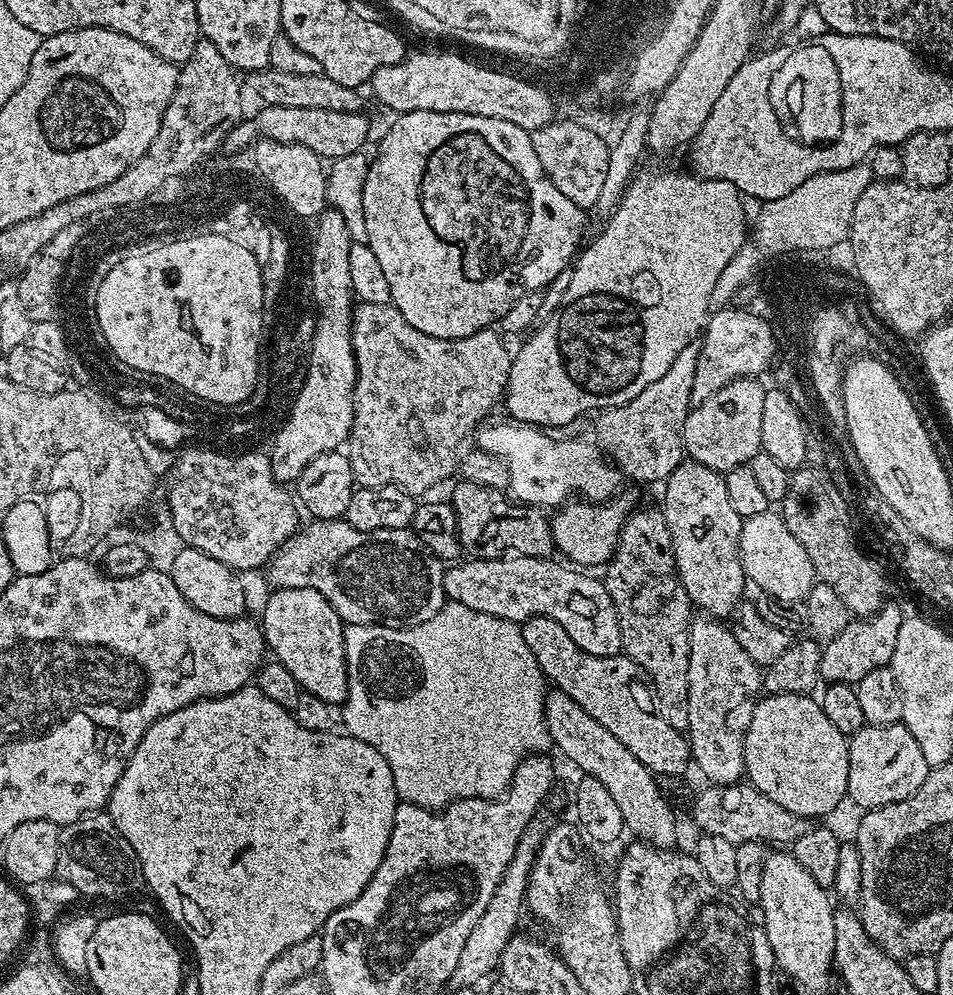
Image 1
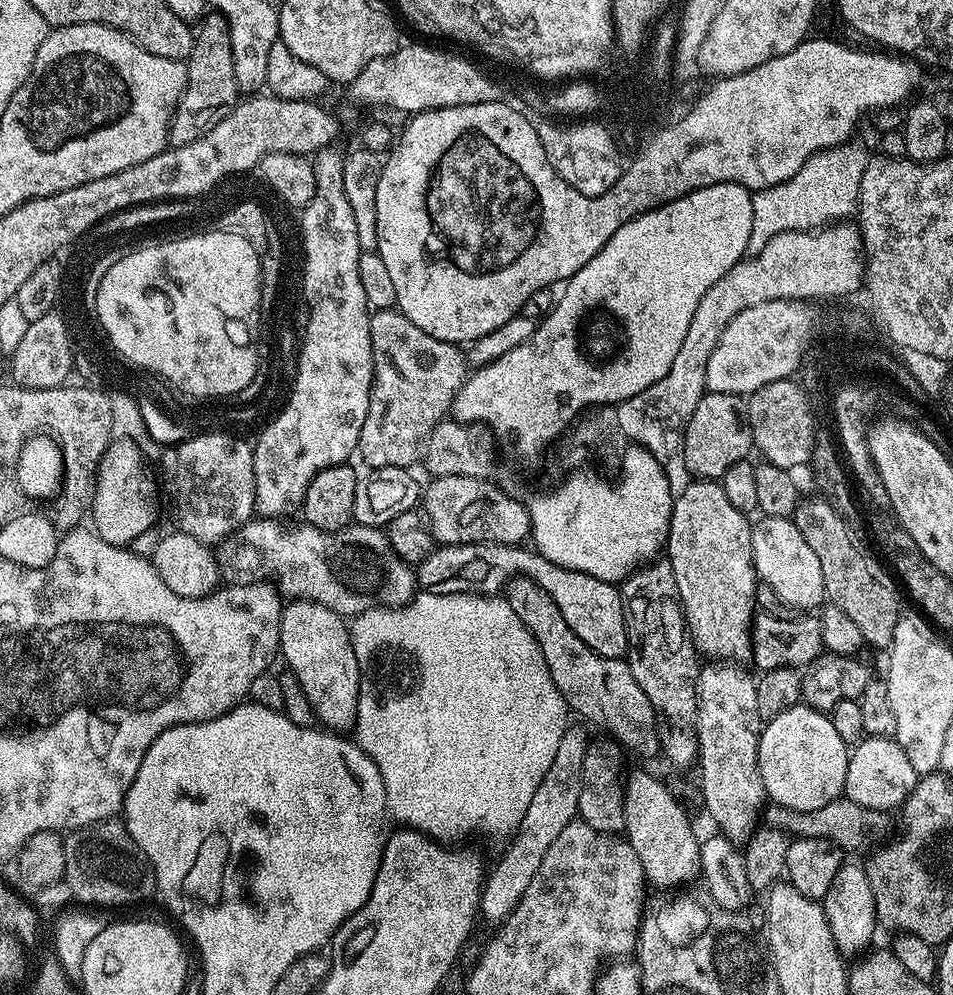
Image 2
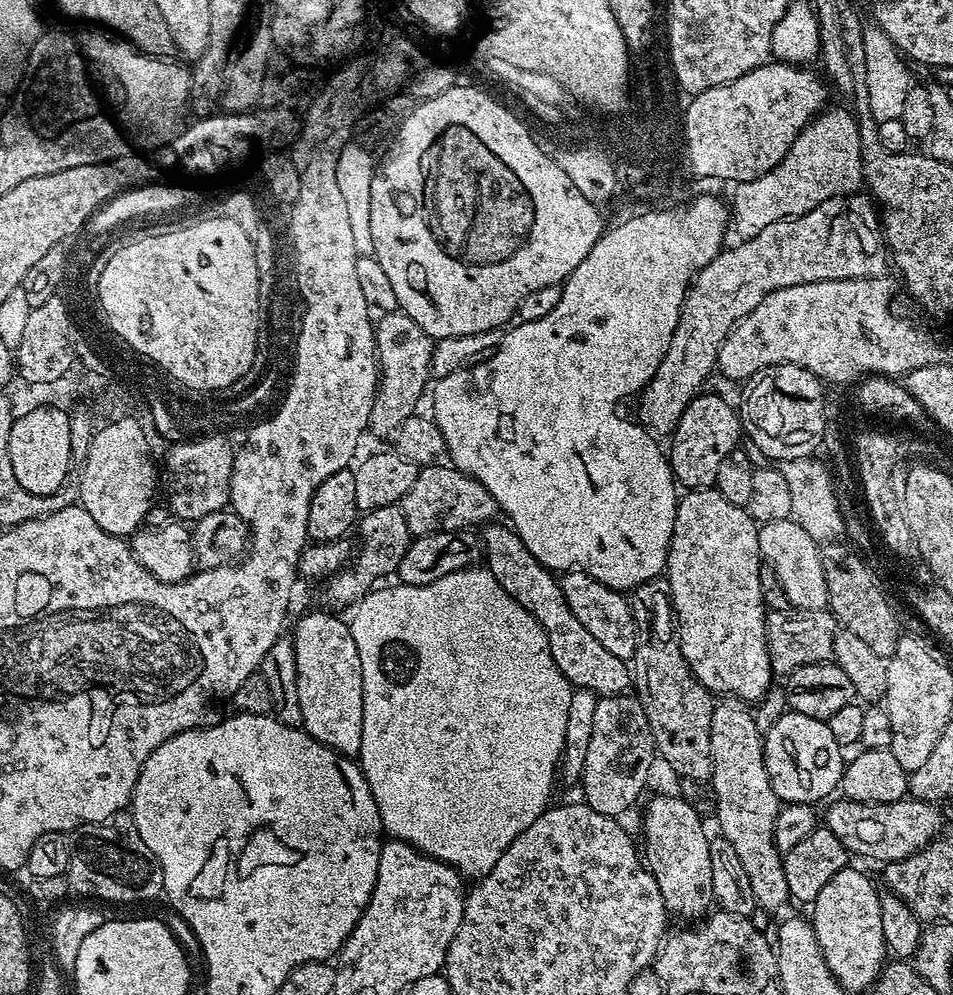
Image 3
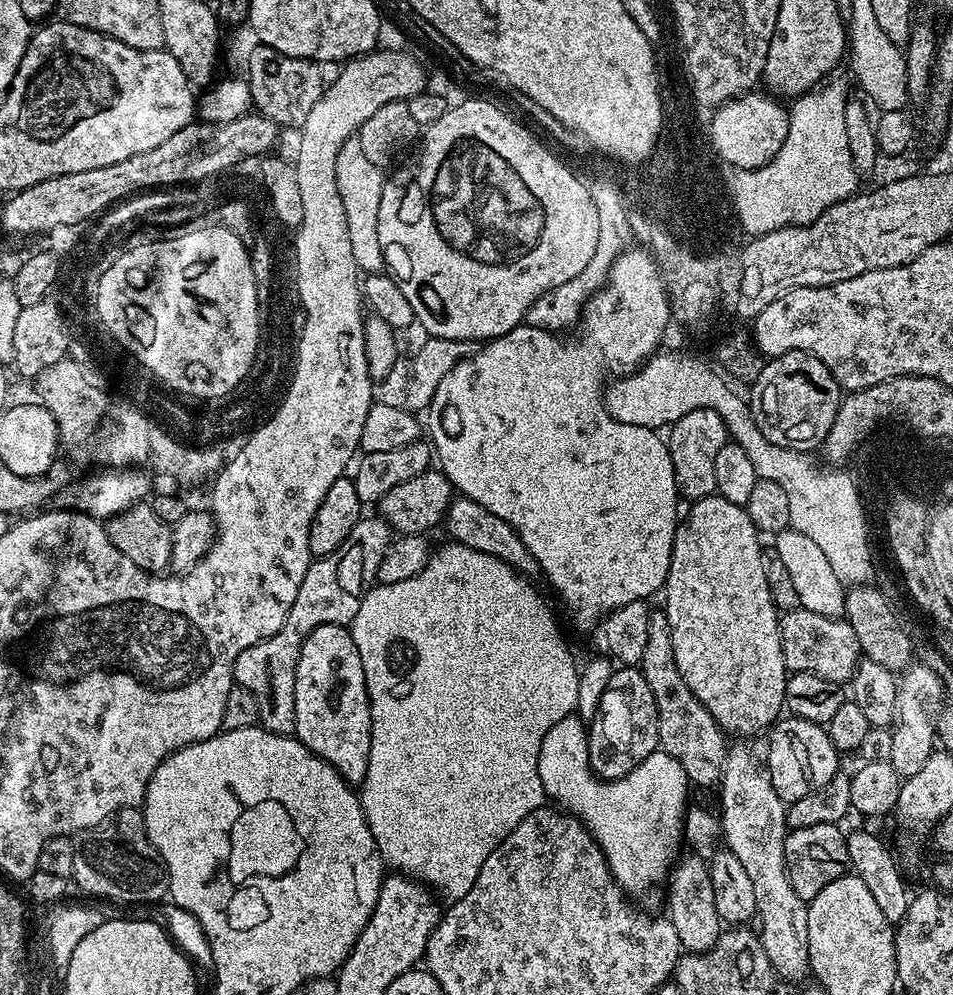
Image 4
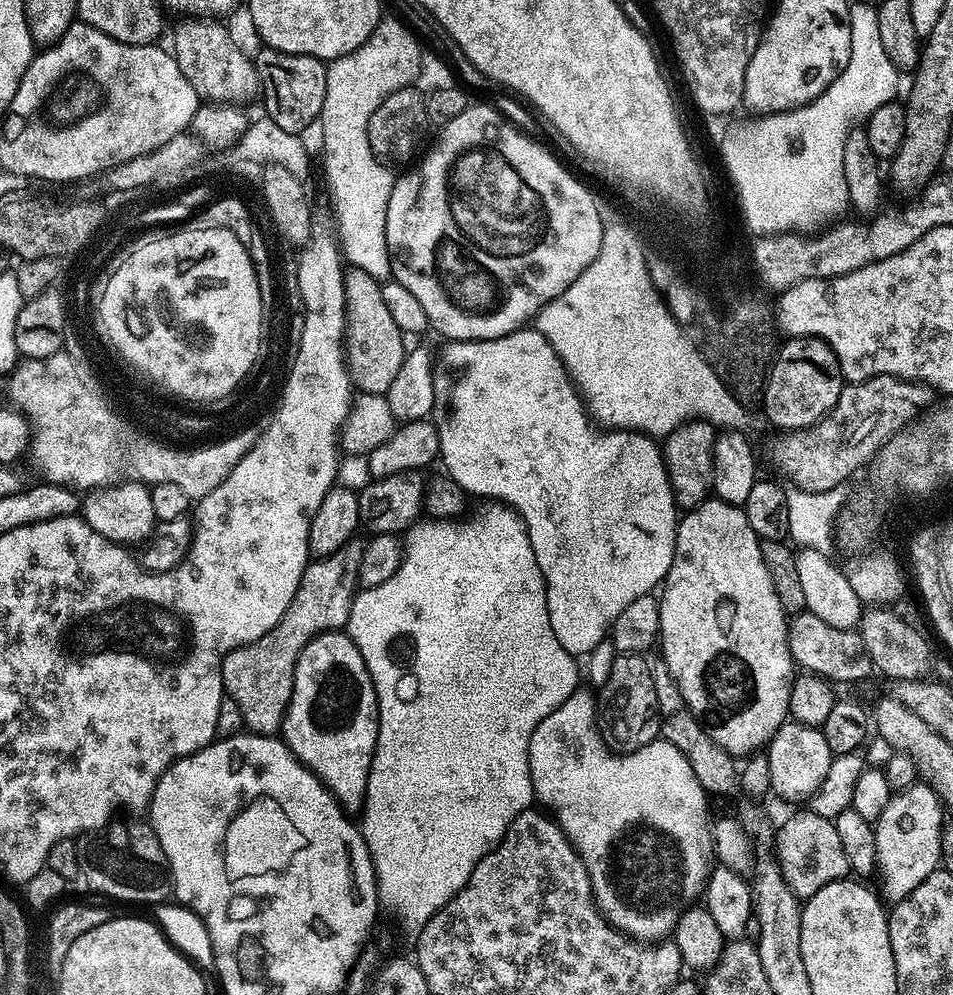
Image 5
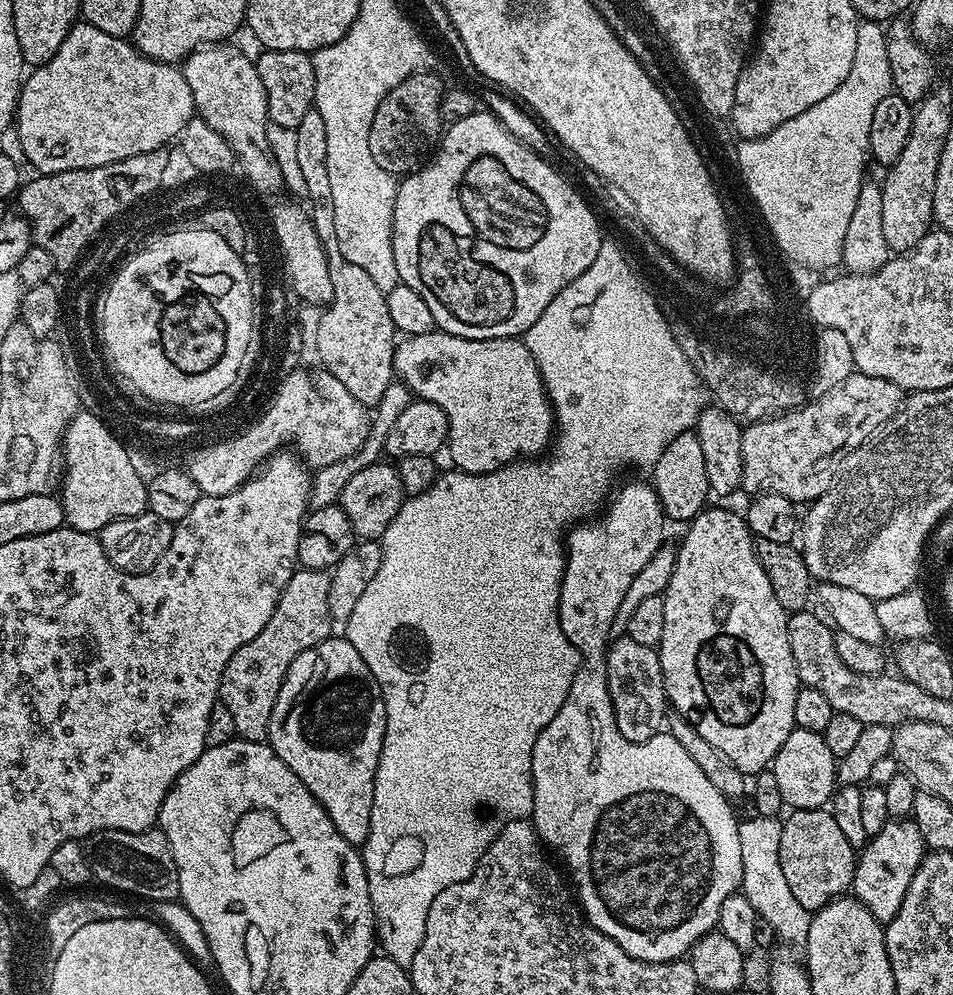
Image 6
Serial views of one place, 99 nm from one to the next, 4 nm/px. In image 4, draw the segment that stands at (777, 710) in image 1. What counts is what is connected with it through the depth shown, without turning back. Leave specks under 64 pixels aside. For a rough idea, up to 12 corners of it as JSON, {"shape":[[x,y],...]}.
{"shape":[[781,719],[766,771],[780,799],[825,788],[841,757],[821,725]]}

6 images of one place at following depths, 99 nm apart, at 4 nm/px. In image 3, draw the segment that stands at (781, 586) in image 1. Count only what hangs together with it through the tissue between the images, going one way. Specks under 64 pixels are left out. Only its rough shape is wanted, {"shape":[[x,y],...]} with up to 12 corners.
{"shape":[[793,519],[762,524],[760,555],[789,605],[827,609],[821,545]]}

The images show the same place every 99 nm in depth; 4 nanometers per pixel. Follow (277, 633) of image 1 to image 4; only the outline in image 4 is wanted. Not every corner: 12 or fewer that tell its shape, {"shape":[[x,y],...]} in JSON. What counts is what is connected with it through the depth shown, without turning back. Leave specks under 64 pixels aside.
{"shape":[[343,624],[306,638],[296,739],[347,784],[370,762],[362,658]]}

